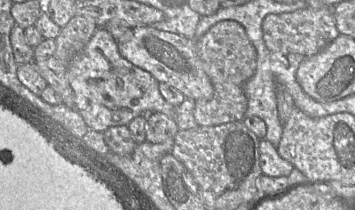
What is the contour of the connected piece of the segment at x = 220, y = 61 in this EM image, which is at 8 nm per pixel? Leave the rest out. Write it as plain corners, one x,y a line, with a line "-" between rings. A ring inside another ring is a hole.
223,20
213,25
200,39
194,40
196,52
209,76
214,92
209,99
195,101
194,117
199,126
214,126
243,121
248,101
244,84
256,70
257,52
245,28
233,20

